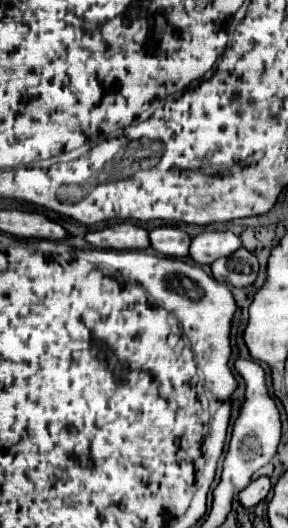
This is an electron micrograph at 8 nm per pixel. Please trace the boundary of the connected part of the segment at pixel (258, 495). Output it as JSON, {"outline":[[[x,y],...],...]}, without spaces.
{"outline":[[[261,475],[239,493],[239,501],[243,507],[253,507],[267,497],[269,489],[271,489],[271,479],[267,475]]]}

